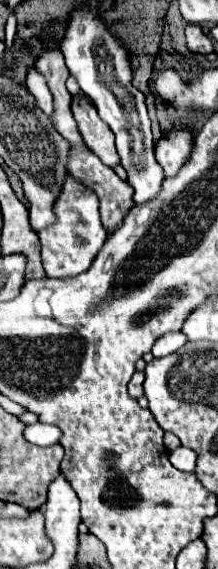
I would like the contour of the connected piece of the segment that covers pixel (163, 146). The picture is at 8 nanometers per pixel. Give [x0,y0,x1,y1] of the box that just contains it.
[156,129,192,177]

